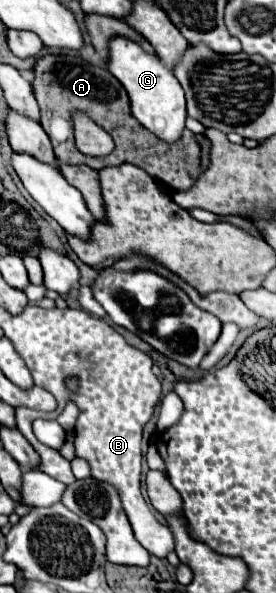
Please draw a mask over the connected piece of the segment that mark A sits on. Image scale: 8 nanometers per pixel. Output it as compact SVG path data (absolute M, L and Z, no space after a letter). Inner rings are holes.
M49 54L43 56L35 64L35 80L33 80L35 98L41 106L41 126L51 138L53 152L57 160L69 166L87 164L95 170L107 168L107 166L119 166L123 162L131 162L139 168L145 168L157 182L173 188L173 190L189 190L195 182L201 170L209 168L209 152L211 142L203 134L193 134L185 130L181 142L177 144L165 144L153 132L149 132L145 126L137 124L137 118L131 114L129 96L121 82L109 74L105 66L93 66L87 64L79 54ZM73 112L87 114L97 126L107 130L115 140L115 150L109 156L103 158L91 158L77 150L75 136L73 136Z

